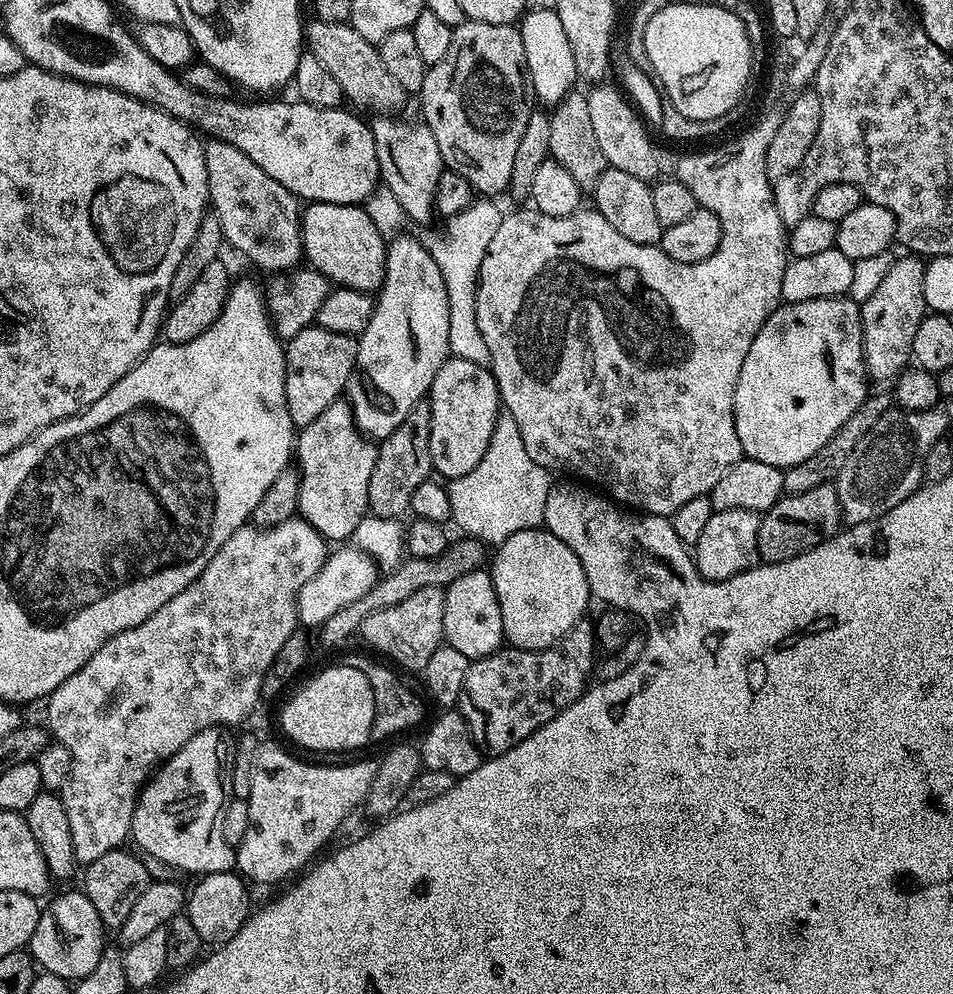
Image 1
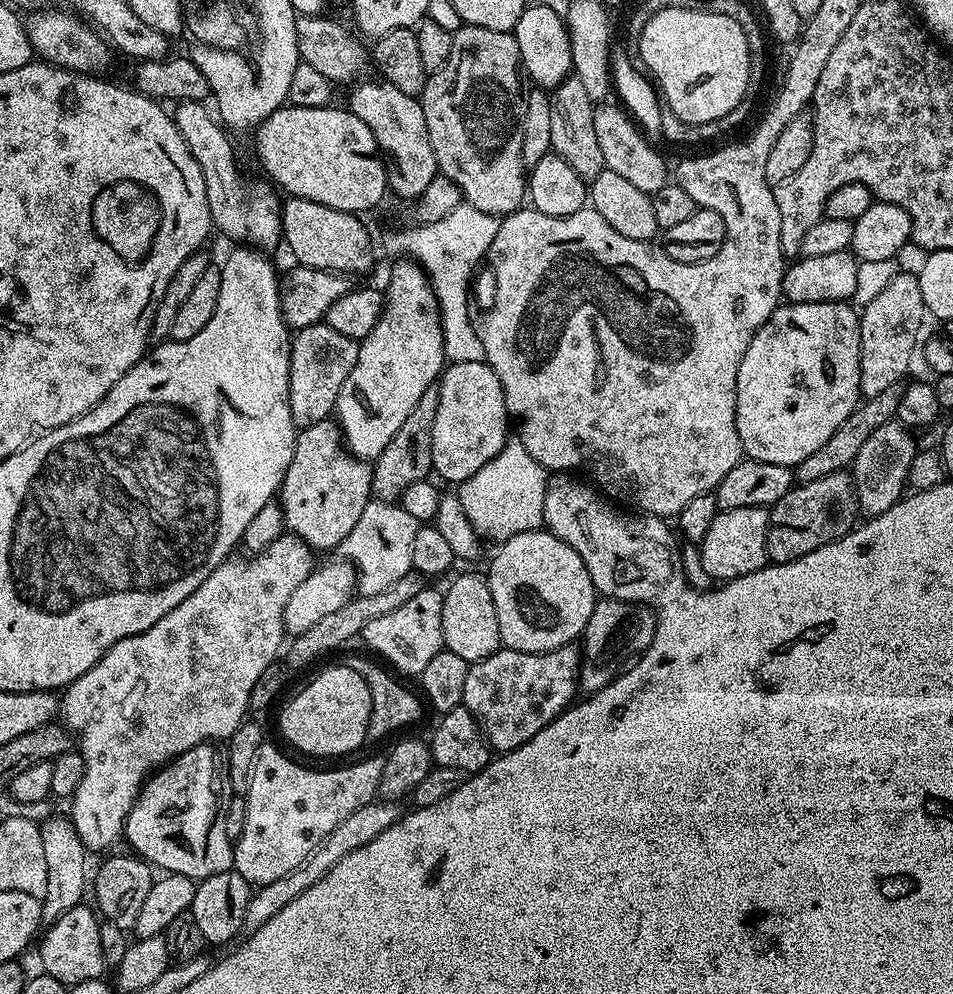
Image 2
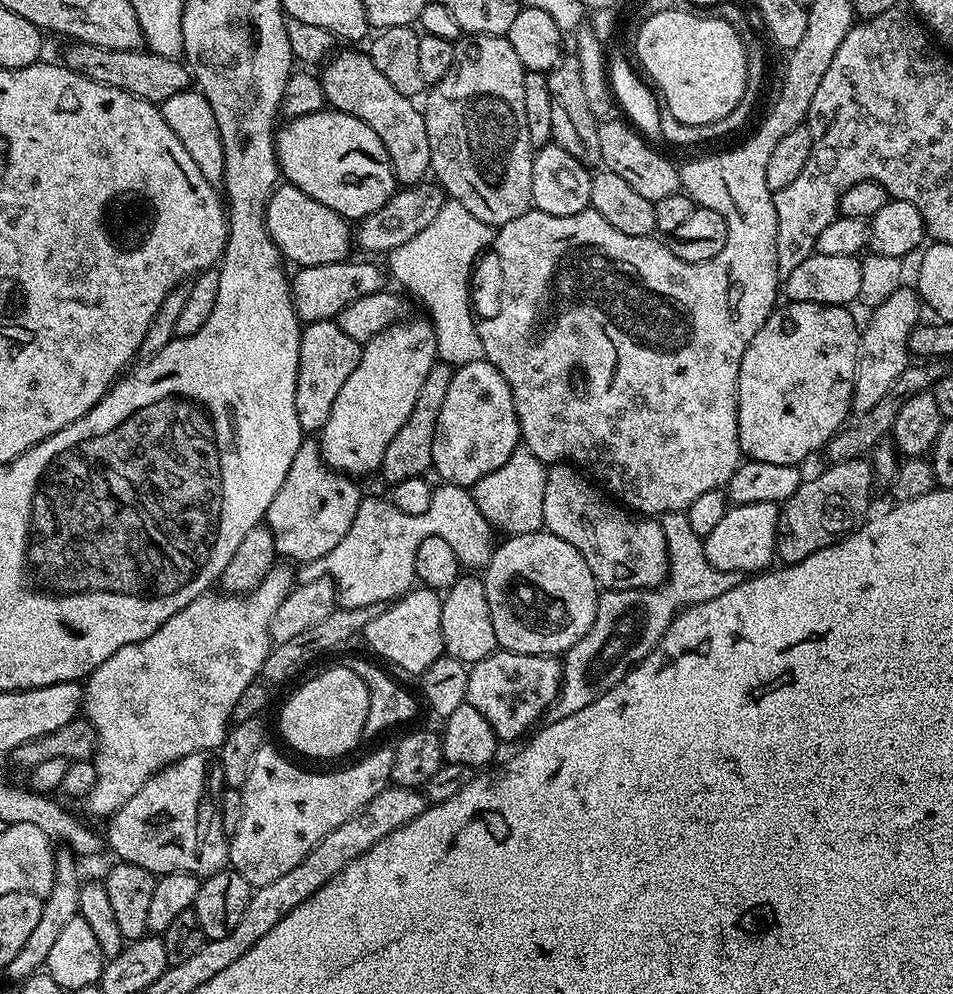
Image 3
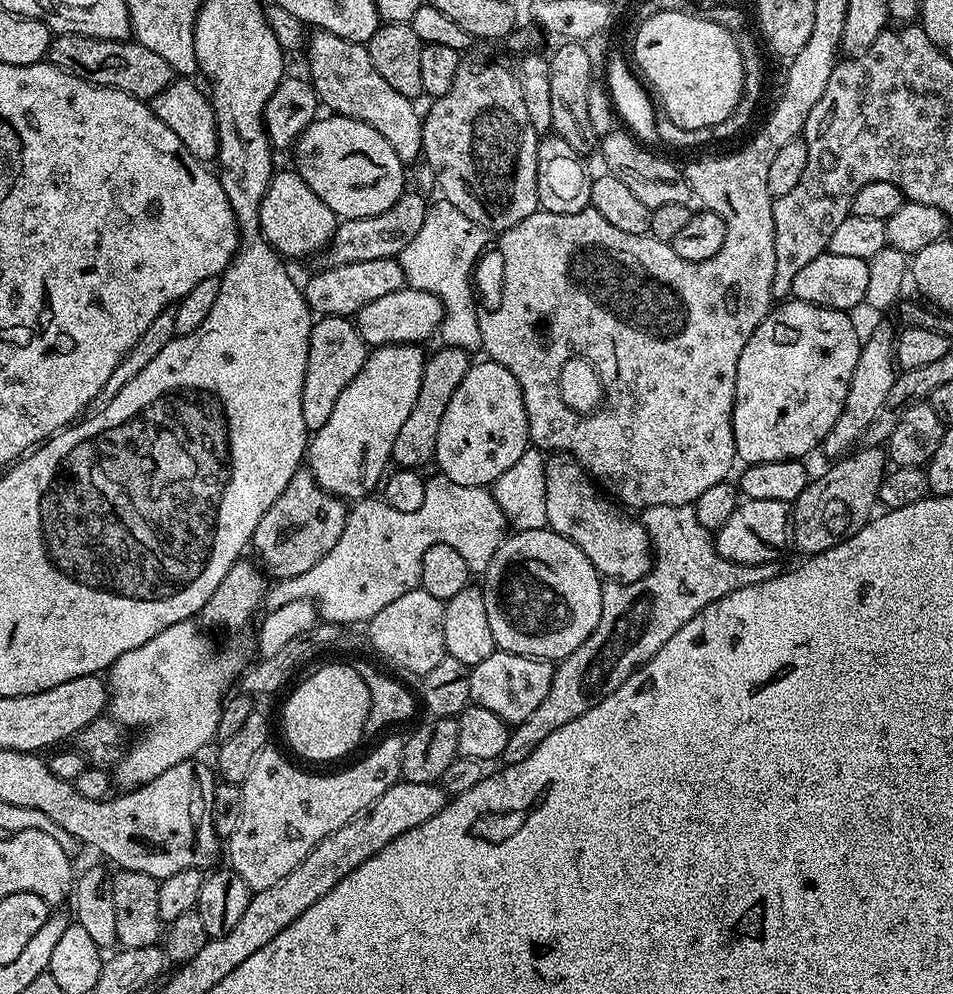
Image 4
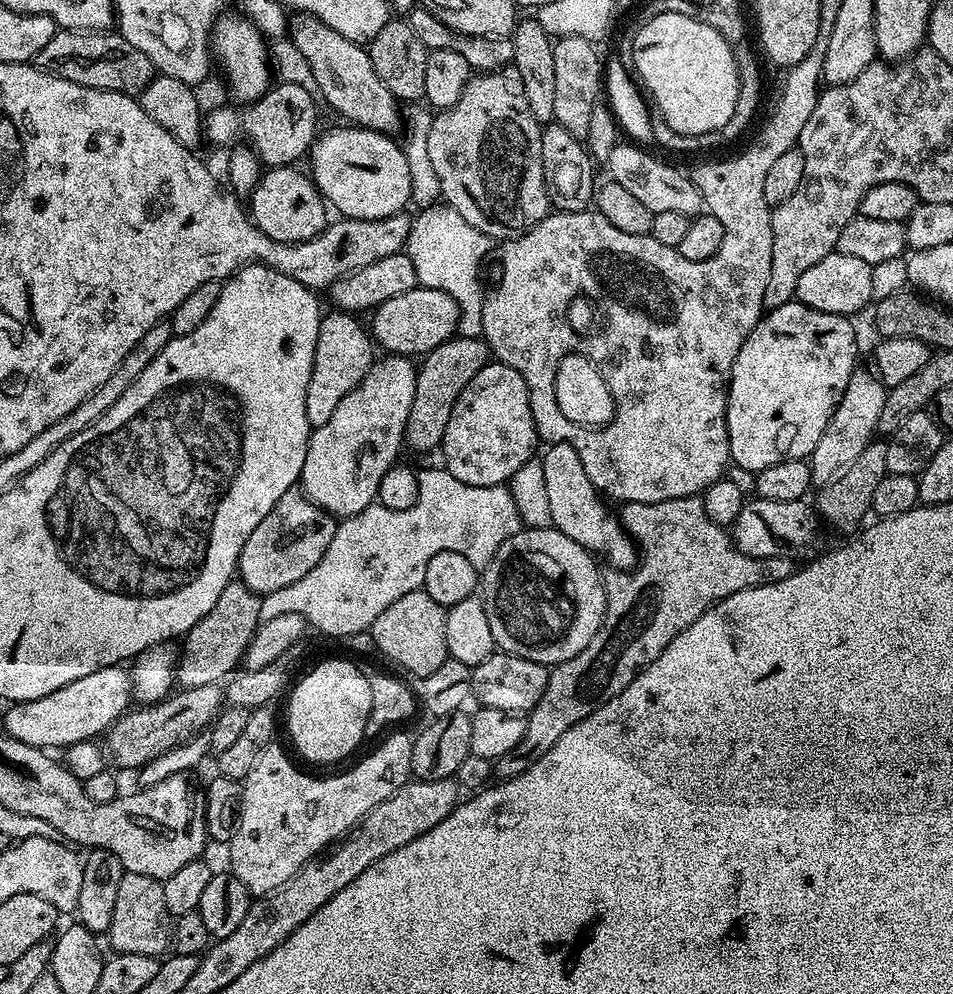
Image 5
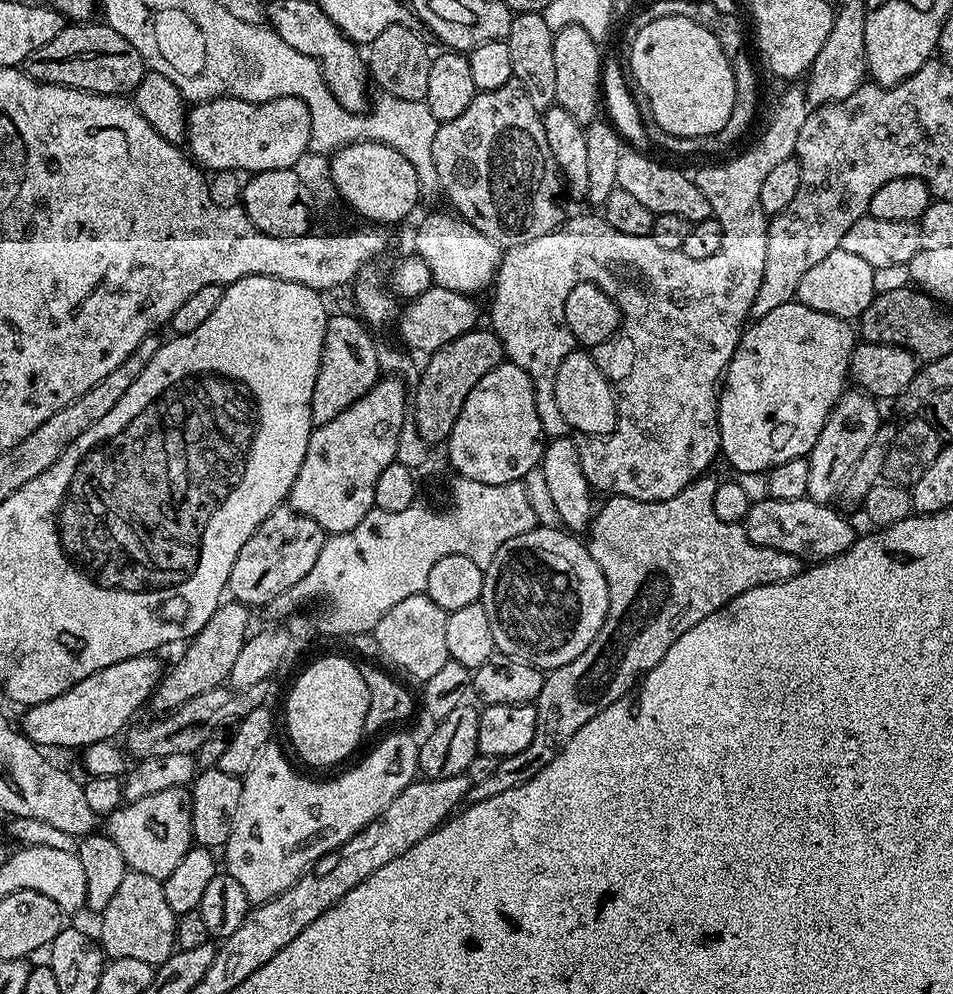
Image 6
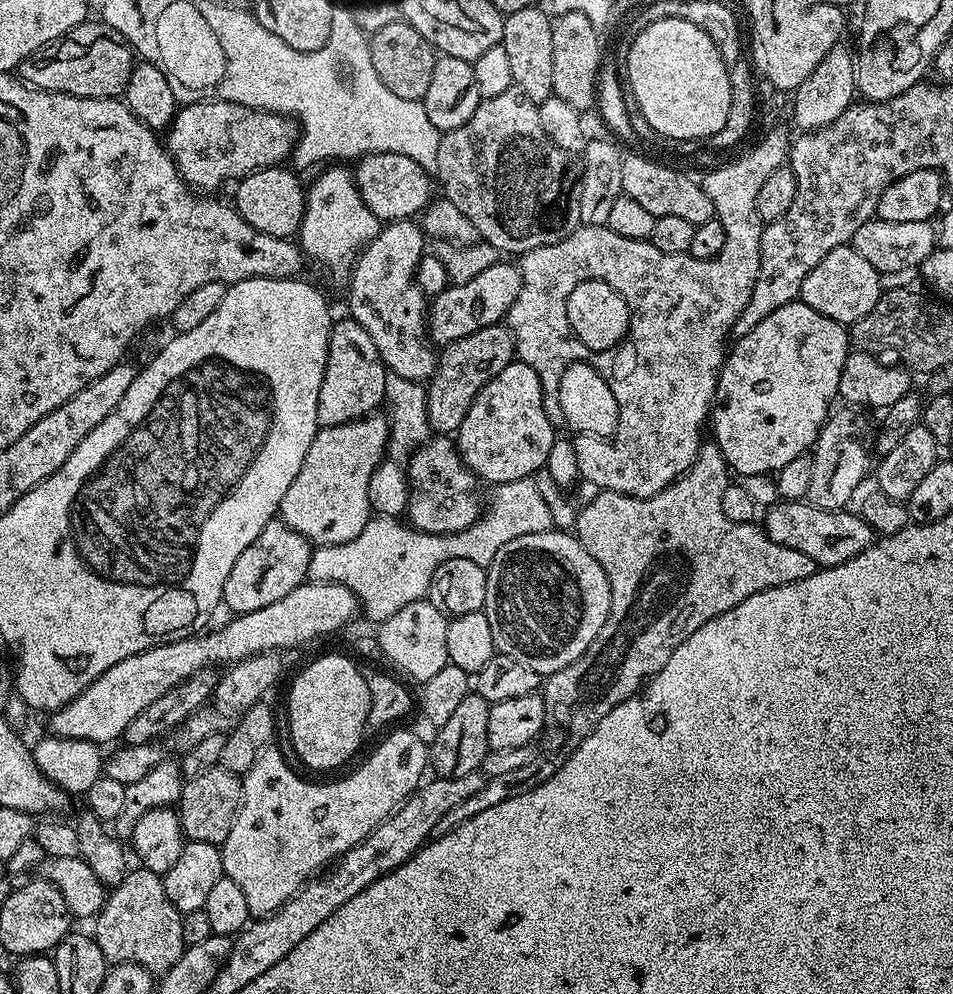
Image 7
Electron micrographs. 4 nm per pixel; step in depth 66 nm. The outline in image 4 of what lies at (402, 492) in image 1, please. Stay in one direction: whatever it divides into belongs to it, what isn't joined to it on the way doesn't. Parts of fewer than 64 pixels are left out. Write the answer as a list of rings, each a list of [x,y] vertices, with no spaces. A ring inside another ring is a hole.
[[[440,346],[436,353],[429,355],[424,361],[422,370],[422,386],[418,386],[418,398],[414,398],[414,406],[406,418],[406,423],[398,429],[398,438],[394,438],[391,463],[396,468],[423,469],[423,464],[433,463],[438,446],[438,426],[442,426],[442,414],[446,414],[446,405],[458,390],[458,382],[466,378],[466,370],[470,366],[469,353],[460,348]]]

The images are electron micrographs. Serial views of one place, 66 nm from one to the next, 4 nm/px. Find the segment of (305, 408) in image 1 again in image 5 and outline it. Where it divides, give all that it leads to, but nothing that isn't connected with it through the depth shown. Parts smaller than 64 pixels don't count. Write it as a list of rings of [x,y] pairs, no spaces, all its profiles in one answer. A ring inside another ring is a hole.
[[[332,310],[332,313],[321,315],[318,326],[318,342],[314,346],[314,366],[310,370],[310,386],[306,386],[306,418],[312,428],[324,425],[334,414],[338,402],[350,394],[366,378],[372,369],[374,341],[369,329],[359,324],[351,312]]]

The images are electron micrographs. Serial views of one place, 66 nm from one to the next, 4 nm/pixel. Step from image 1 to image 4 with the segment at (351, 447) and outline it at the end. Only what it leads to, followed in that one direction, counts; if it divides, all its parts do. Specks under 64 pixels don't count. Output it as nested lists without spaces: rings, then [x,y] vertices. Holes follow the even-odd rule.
[[[301,470],[286,482],[286,490],[278,494],[274,506],[262,514],[251,547],[256,548],[255,555],[269,577],[292,580],[318,567],[335,550],[336,543],[345,539],[349,519],[349,505],[320,486],[311,472]]]

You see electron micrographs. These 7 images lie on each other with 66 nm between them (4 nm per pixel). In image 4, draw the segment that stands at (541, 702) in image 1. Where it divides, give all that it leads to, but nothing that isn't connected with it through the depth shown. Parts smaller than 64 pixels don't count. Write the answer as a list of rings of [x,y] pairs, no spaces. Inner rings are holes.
[[[499,650],[492,652],[490,658],[471,665],[470,678],[471,703],[477,708],[491,710],[510,726],[526,722],[538,705],[550,694],[550,682],[554,668],[547,660],[536,660],[533,656],[519,656]]]

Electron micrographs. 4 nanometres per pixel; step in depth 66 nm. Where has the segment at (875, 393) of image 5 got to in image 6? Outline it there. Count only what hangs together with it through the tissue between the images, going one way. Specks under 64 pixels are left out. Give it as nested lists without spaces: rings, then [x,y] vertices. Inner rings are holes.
[[[848,390],[841,396],[830,418],[826,418],[826,426],[822,426],[822,434],[818,434],[818,442],[806,457],[810,466],[807,499],[826,504],[835,501],[835,496],[841,495],[844,480],[854,470],[858,458],[862,458],[866,446],[874,442],[874,434],[878,434],[878,430],[882,427],[876,404],[877,401],[867,392],[859,390]]]

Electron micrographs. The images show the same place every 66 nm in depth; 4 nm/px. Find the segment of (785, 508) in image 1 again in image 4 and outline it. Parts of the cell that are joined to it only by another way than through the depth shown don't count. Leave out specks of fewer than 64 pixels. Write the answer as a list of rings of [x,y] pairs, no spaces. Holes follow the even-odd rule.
[[[883,447],[853,450],[847,456],[837,459],[833,468],[828,468],[820,477],[809,479],[806,490],[798,494],[798,498],[790,508],[790,540],[803,554],[815,554],[830,550],[834,545],[842,543],[846,538],[858,534],[862,526],[866,526],[874,515],[877,507],[880,487],[886,471],[886,452]]]

